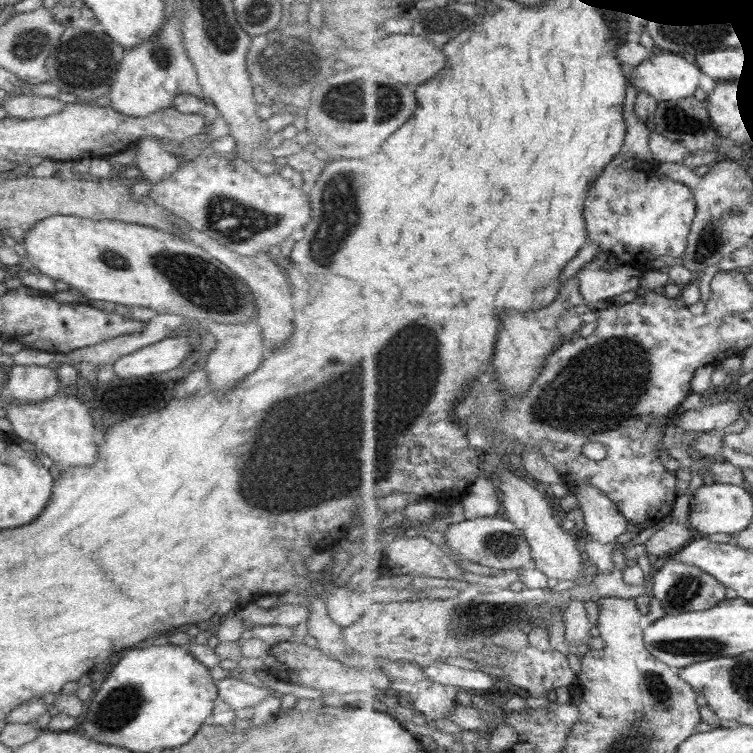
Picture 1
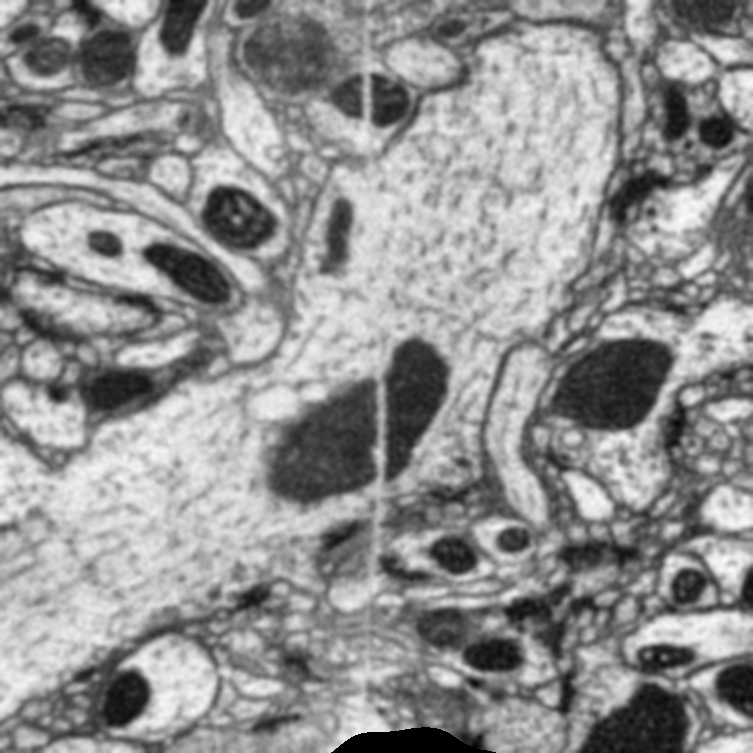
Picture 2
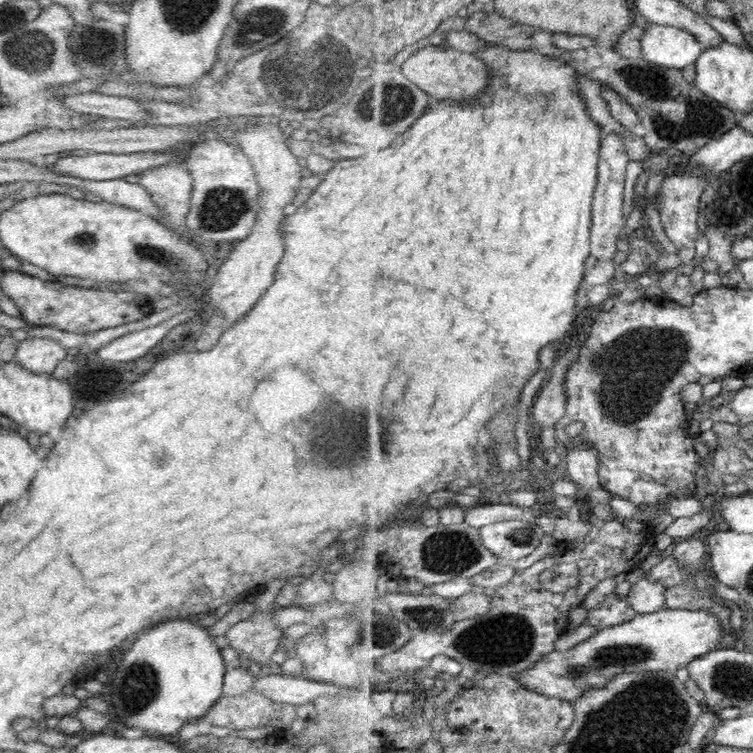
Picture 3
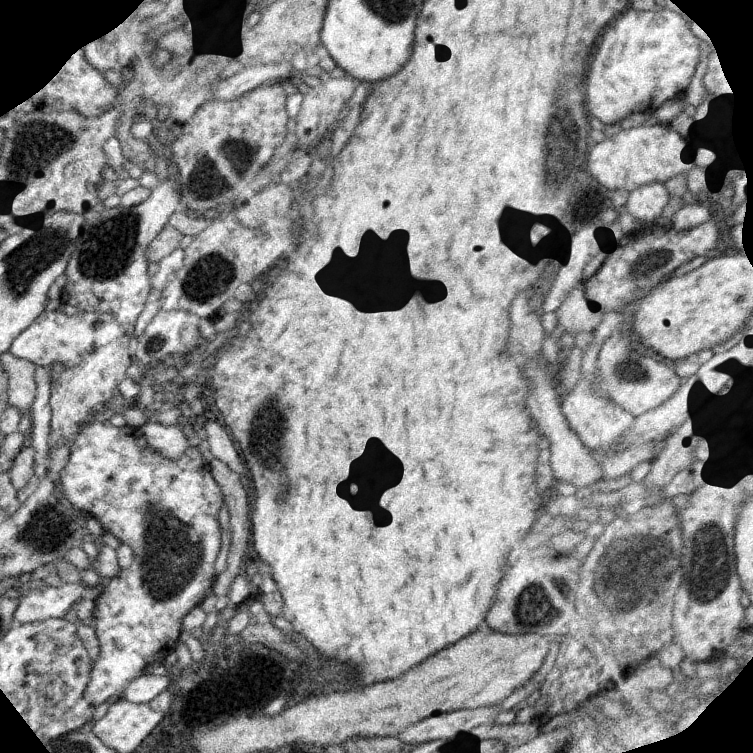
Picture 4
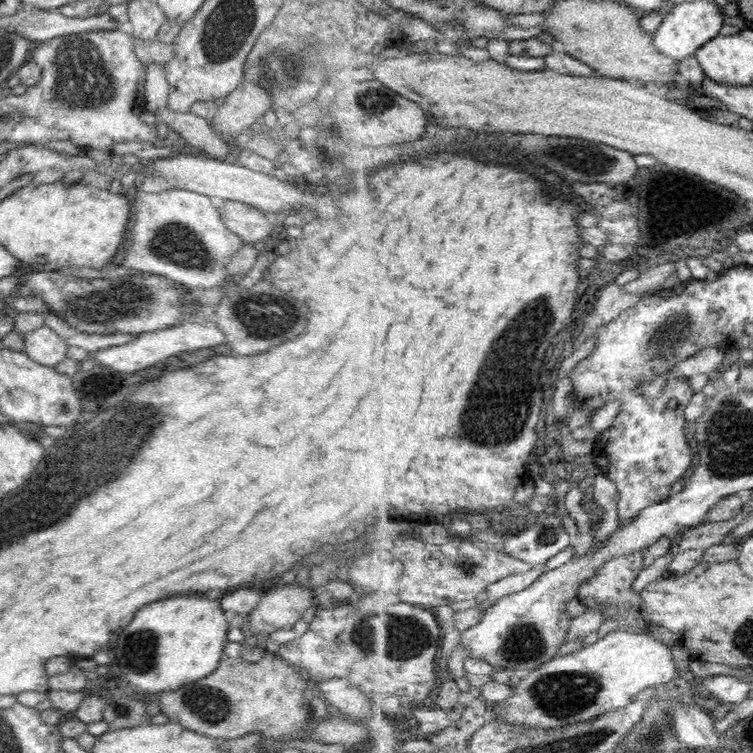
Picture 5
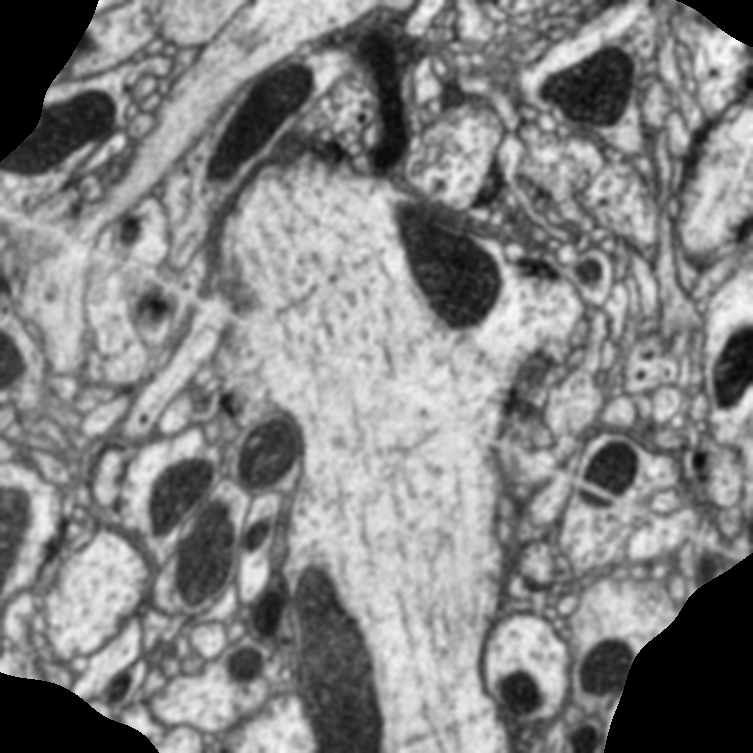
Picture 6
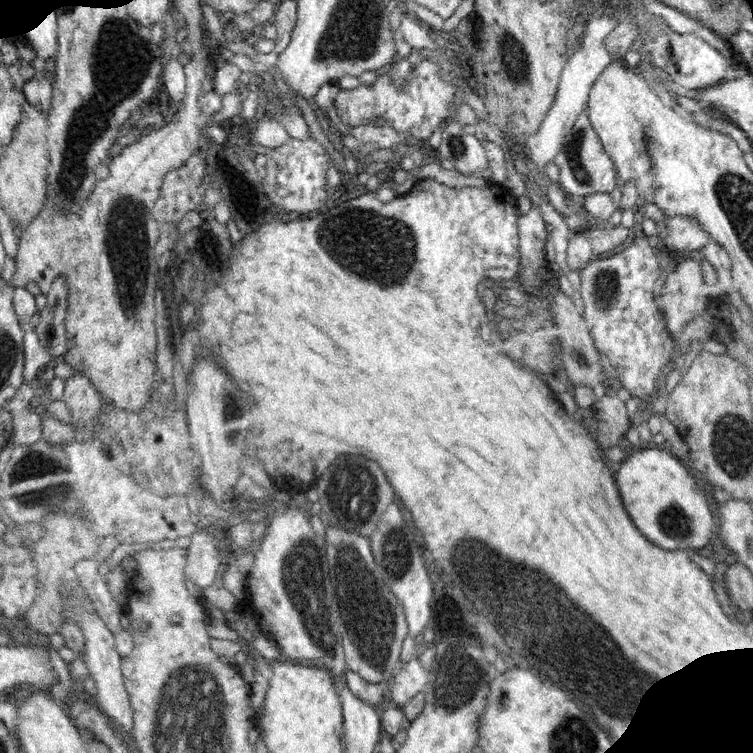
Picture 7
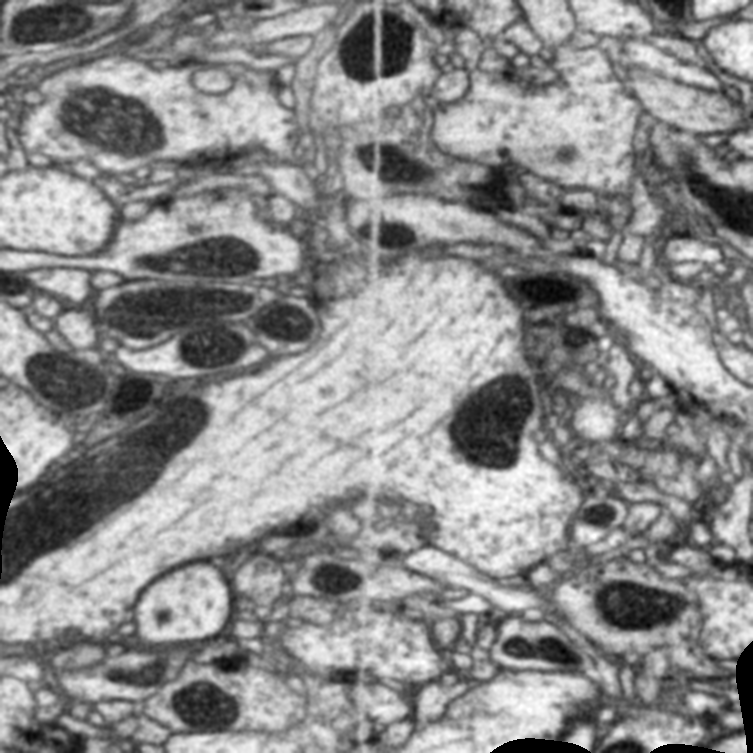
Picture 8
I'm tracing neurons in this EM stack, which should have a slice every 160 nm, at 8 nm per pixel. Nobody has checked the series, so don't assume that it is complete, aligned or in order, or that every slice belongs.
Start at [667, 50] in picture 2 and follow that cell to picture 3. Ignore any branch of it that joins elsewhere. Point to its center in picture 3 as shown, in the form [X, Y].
[673, 47]

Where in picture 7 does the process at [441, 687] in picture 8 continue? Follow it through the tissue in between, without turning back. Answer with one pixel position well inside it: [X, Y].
[682, 233]

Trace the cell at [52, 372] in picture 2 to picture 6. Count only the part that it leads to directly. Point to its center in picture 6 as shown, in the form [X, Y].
[209, 640]

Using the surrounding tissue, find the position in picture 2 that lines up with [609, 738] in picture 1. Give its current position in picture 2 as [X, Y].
[602, 744]

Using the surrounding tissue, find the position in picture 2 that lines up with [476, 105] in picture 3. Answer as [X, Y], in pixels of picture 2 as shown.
[483, 112]

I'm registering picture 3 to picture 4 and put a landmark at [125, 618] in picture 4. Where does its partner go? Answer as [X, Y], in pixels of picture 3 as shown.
[724, 340]

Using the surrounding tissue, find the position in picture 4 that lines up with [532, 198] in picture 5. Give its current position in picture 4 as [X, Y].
[352, 610]

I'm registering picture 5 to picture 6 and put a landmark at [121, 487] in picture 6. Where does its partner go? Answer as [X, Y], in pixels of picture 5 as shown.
[170, 195]

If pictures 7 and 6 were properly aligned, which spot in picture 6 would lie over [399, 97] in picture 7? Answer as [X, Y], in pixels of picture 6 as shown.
[577, 171]

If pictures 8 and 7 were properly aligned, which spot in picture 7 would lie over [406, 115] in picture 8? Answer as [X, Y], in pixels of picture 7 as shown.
[109, 427]

